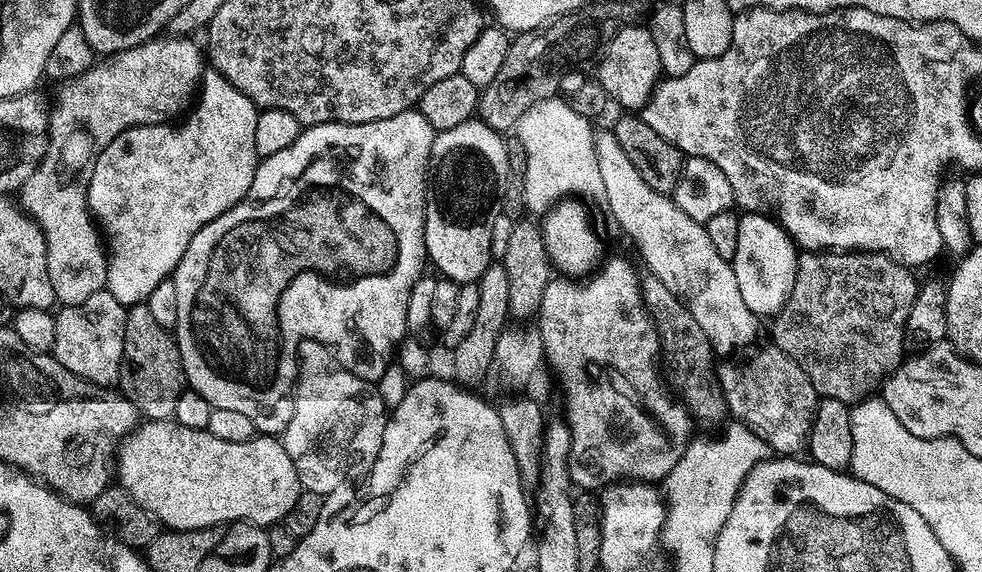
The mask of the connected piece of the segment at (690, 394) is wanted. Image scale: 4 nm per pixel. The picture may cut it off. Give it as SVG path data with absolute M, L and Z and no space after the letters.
M649 275L643 281L642 287L645 301L660 334L660 346L666 368L668 364L669 370L672 371L671 383L674 388L676 383L675 391L697 421L720 419L723 421L726 416L724 396L720 392L720 384L717 383L714 373L712 344L706 338L702 326L694 322L687 303L677 300L674 294L670 294L670 290L666 290L666 286L662 286L662 282L658 282L656 276Z

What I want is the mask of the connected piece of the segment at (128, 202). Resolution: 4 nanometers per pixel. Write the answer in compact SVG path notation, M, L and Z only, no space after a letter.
M208 70L205 71L202 77L202 87L199 89L198 99L191 111L187 113L186 118L181 119L179 122L143 124L137 128L131 128L122 134L118 134L118 138L114 138L114 142L110 142L110 146L106 146L106 150L102 150L102 154L96 160L94 174L90 178L88 209L91 210L97 225L106 237L106 251L108 253L106 291L114 298L118 298L120 304L131 306L147 301L149 294L154 290L154 286L158 286L158 282L169 279L175 273L182 254L186 254L186 246L190 246L190 238L194 238L194 234L198 234L198 230L202 230L202 226L214 222L214 218L226 214L226 210L233 208L247 194L254 182L254 174L258 163L254 144L254 130L257 127L258 109L253 100L246 94L242 94L242 90L235 88L221 72Z

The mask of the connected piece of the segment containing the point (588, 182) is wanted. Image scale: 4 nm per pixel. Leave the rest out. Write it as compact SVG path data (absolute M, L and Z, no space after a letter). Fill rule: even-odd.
M553 98L543 100L526 114L522 114L518 125L518 139L522 146L526 146L526 174L524 175L523 203L528 203L532 212L544 214L553 206L559 205L563 196L596 196L603 197L602 174L598 172L598 158L596 157L596 137L594 128L589 120L582 118L582 114L574 114L567 99Z

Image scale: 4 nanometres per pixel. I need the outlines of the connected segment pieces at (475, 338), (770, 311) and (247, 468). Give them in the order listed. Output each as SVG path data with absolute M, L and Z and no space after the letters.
M503 263L489 264L478 281L478 314L474 314L474 326L470 334L458 342L458 346L451 349L452 372L461 385L476 386L484 384L488 379L488 371L494 362L494 346L498 346L498 334L502 334L504 325L510 320L510 281L506 278Z
M744 212L738 222L738 250L734 250L734 258L731 266L734 270L734 278L738 278L738 290L746 301L746 306L758 318L775 317L777 312L788 300L790 290L794 286L794 274L796 273L796 258L798 255L797 245L791 236L776 223L770 216L762 216L759 212Z
M173 419L145 425L119 449L118 480L165 529L181 532L233 522L276 526L298 502L300 479L277 437L257 434L239 444L222 442L207 430L190 430Z

